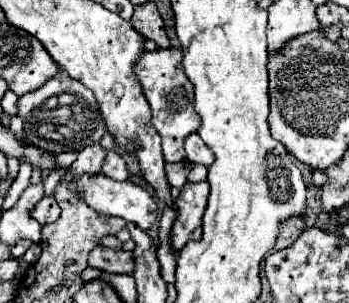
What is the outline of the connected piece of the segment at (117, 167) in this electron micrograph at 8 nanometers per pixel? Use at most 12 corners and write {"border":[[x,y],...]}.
{"border":[[106,153],[102,173],[116,181],[126,181],[130,171],[122,155]]}

